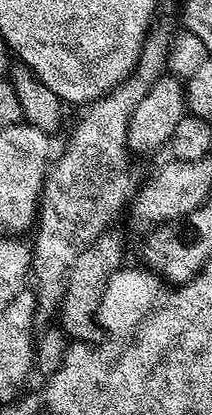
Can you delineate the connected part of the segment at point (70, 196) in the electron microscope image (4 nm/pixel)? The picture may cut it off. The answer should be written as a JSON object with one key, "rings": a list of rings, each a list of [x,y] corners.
{"rings":[[[164,23],[146,36],[132,73],[107,95],[85,108],[86,116],[75,125],[70,144],[46,172],[36,220],[38,233],[32,241],[32,279],[38,282],[35,328],[45,328],[51,322],[49,319],[59,314],[72,265],[76,265],[76,259],[94,244],[96,237],[106,232],[121,211],[123,214],[131,198],[132,152],[128,147],[128,127],[132,113],[136,113],[136,105],[140,105],[148,89],[169,72],[168,57],[175,34],[175,28]]]}

